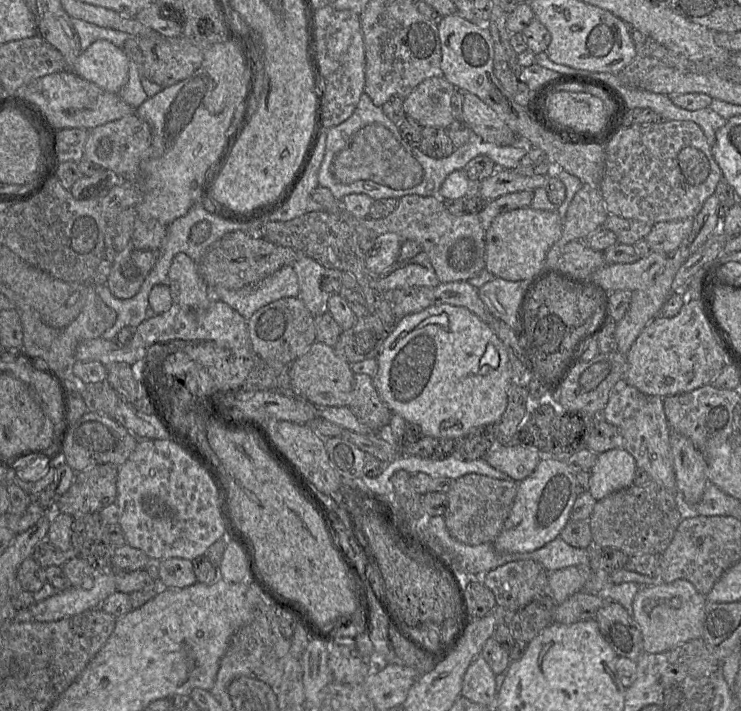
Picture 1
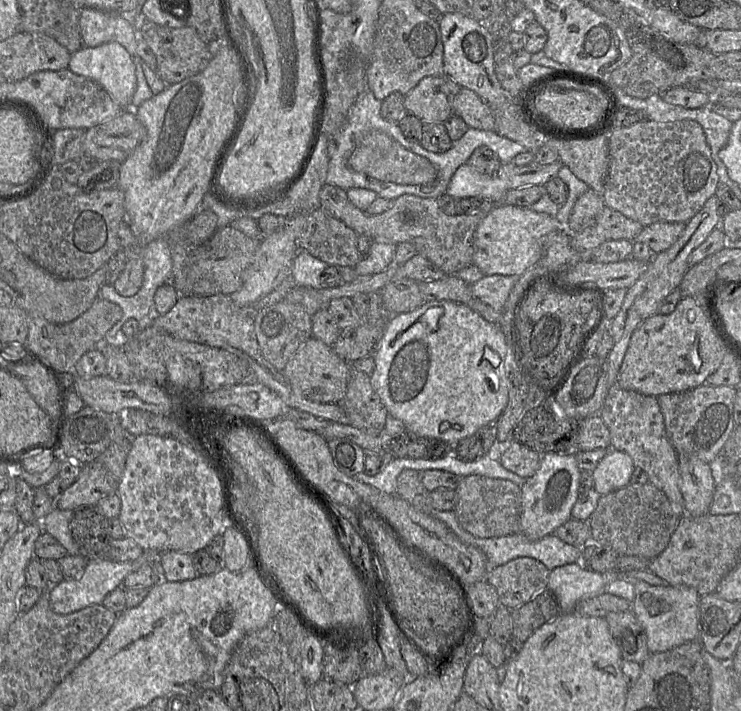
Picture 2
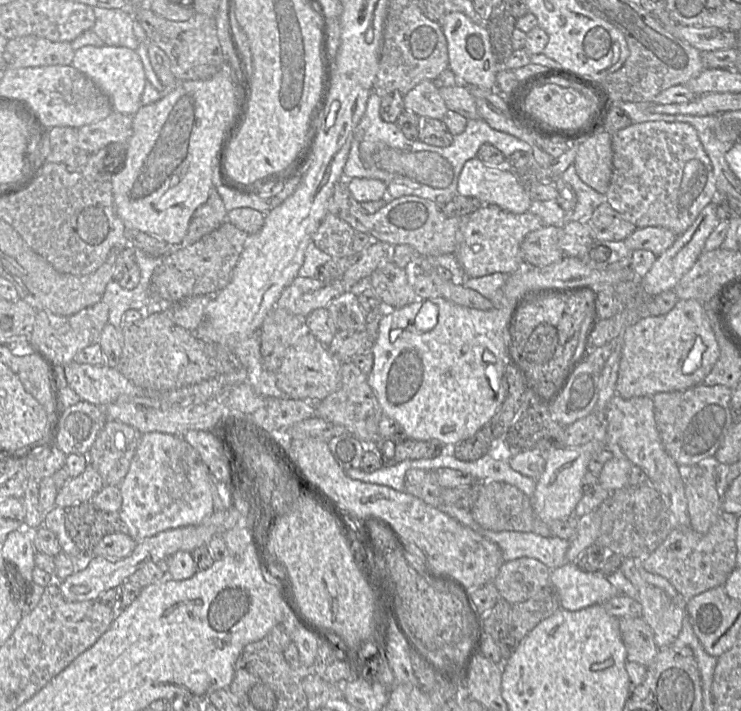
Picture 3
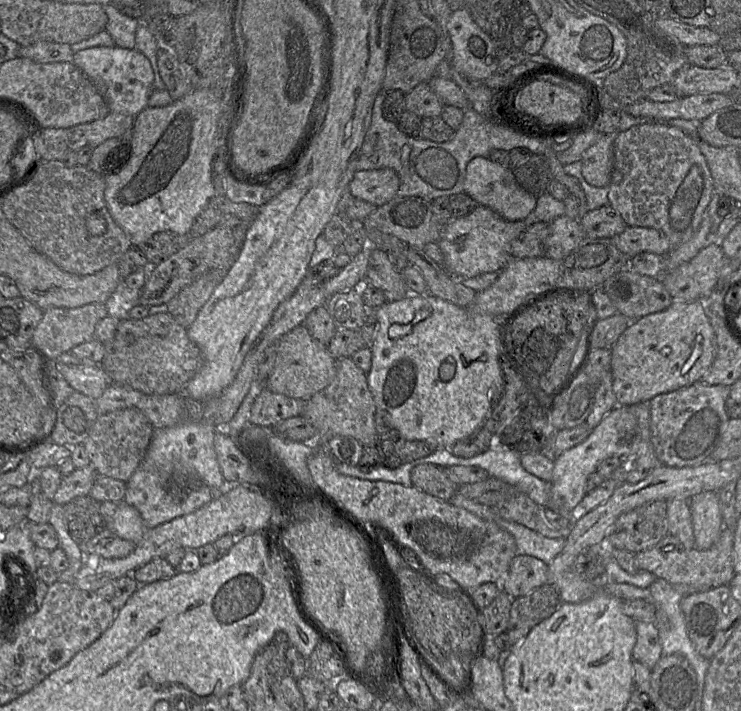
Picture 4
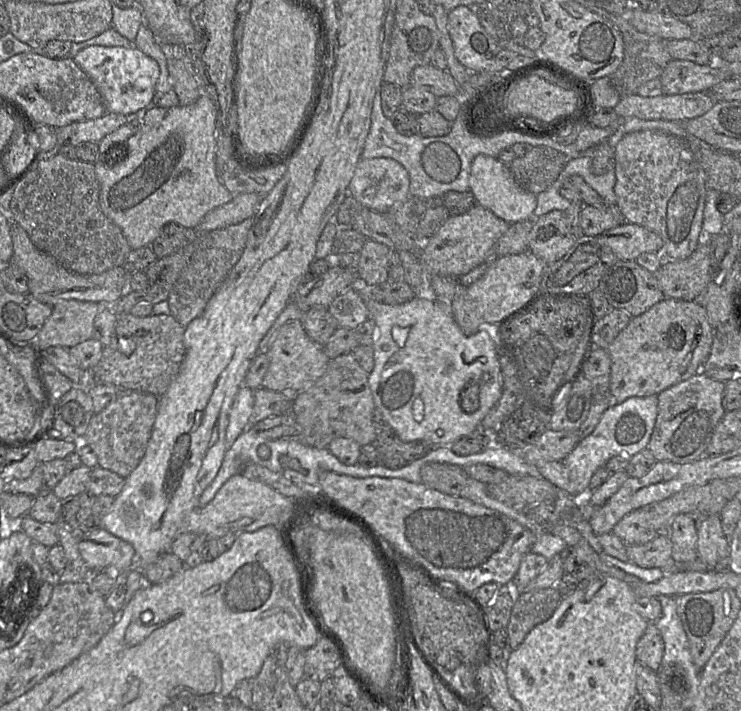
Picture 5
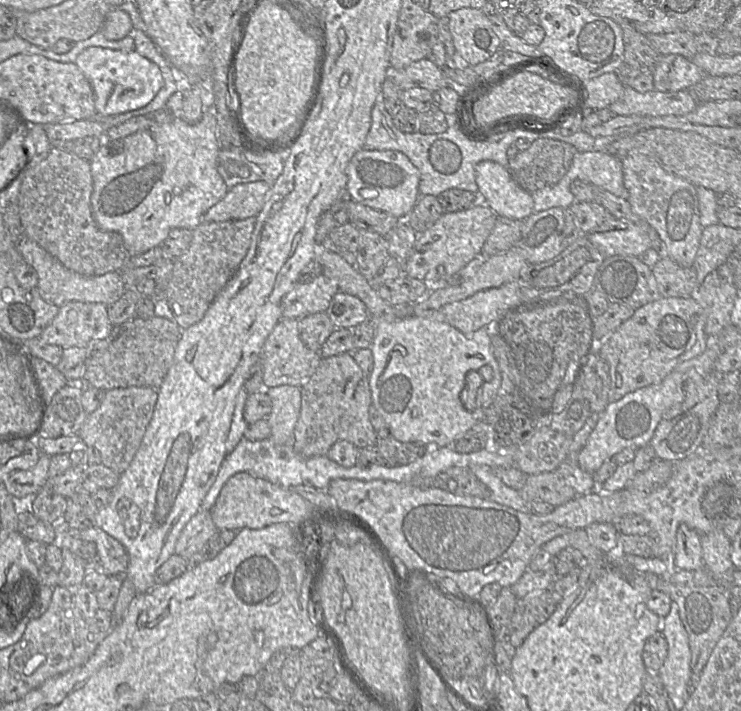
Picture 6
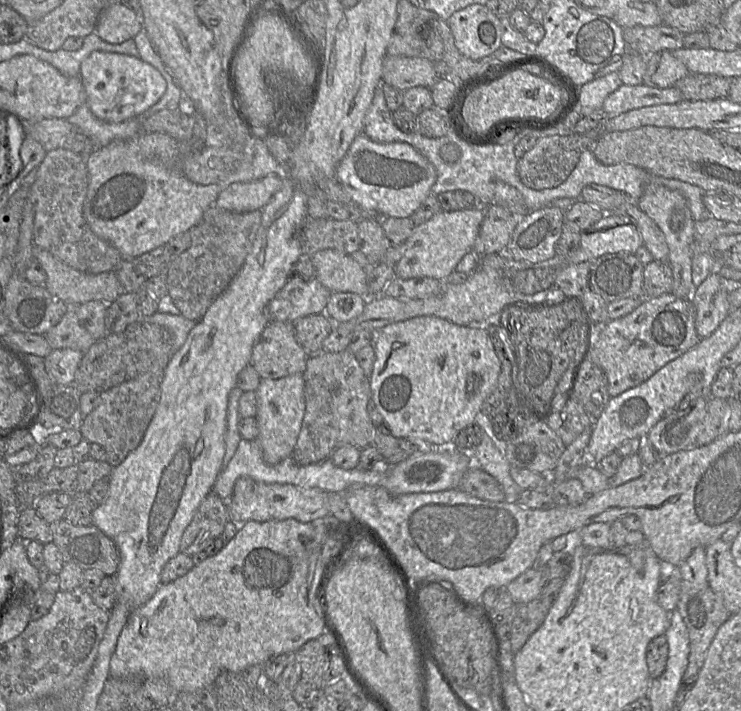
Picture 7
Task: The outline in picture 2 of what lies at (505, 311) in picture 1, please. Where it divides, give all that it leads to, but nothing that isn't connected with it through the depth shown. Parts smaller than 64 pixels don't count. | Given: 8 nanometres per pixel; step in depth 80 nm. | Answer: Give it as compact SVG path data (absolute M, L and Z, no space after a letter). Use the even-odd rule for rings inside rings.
M507 275L484 276L471 285L473 296L495 311L502 312L516 278Z

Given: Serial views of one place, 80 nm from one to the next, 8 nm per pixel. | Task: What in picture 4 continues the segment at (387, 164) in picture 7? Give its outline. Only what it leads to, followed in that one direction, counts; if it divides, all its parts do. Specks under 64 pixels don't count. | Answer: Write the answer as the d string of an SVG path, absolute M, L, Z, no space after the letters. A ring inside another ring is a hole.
M390 168L356 171L348 190L356 198L380 207L397 196L399 177Z

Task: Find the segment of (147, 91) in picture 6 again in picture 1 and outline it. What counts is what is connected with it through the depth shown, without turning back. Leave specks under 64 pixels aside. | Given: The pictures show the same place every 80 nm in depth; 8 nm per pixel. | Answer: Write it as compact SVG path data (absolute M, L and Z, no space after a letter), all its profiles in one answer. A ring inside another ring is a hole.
M108 40L93 42L72 66L76 75L111 93L118 93L126 84L128 69L126 53Z

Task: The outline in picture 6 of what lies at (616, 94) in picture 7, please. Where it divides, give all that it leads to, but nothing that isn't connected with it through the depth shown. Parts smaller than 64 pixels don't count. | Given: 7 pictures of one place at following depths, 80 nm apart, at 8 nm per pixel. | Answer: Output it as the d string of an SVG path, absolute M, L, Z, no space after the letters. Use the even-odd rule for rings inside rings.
M625 86L622 97L608 108L614 115L621 116L682 116L692 112L697 105L688 90L660 92L654 89L640 93Z

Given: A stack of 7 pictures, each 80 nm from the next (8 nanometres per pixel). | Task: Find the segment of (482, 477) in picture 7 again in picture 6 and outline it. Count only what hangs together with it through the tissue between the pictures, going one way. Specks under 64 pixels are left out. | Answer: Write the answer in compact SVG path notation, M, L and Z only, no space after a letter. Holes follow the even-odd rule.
M450 467L434 479L433 487L441 488L459 496L489 499L489 490L467 467Z

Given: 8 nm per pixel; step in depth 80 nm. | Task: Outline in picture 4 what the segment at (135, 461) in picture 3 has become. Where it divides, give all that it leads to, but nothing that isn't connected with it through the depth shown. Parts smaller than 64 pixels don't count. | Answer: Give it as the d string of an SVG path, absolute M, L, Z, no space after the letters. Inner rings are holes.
M142 464L135 470L126 482L124 501L140 513L147 529L170 522L175 518L185 516L200 509L213 499L213 493L205 484L189 483L188 488L168 490L159 477L143 468Z

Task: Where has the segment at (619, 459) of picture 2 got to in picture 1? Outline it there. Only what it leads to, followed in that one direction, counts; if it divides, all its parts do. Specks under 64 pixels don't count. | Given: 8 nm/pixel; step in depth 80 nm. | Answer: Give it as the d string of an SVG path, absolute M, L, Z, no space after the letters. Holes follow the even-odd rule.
M622 448L598 454L589 472L588 492L598 502L616 491L629 488L633 485L636 469L634 458Z

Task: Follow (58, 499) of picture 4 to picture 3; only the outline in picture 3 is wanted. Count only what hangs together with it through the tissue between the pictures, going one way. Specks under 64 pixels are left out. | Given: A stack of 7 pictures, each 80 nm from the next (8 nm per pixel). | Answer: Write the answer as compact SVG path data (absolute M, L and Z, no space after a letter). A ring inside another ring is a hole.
M88 463L79 476L71 478L58 490L55 505L68 508L81 502L91 501L103 487L104 483L100 474Z

